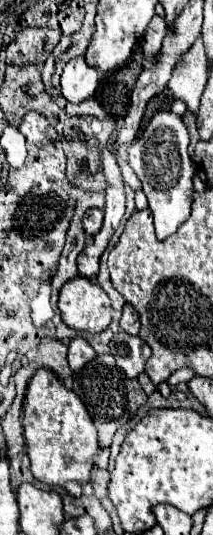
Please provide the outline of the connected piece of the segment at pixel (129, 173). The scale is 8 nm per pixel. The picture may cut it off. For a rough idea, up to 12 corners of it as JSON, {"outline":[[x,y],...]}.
{"outline":[[119,159],[123,181],[131,189],[141,189],[141,181],[127,161]]}

